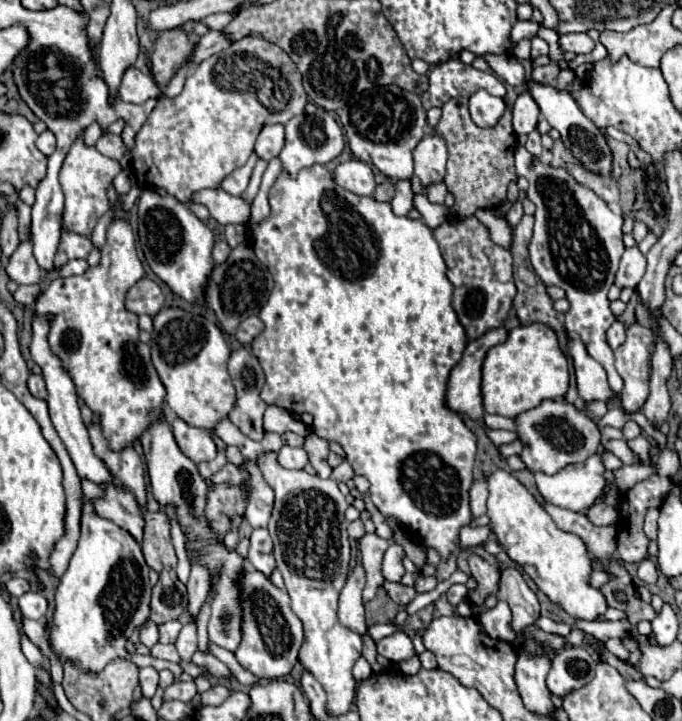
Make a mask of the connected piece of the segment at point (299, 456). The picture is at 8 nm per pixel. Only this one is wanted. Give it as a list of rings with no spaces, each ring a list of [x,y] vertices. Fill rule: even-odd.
[[[283,445],[279,451],[279,463],[287,469],[303,469],[309,463],[309,459],[307,459],[305,449]]]

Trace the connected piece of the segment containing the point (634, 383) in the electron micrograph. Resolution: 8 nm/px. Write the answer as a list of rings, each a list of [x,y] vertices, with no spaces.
[[[631,325],[627,329],[625,343],[615,351],[615,365],[625,381],[625,395],[621,391],[621,399],[627,413],[639,411],[649,397],[649,361],[653,345],[653,333],[647,327]]]

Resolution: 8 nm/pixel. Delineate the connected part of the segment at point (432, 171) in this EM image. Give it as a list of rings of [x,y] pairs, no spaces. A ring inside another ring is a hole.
[[[427,133],[413,151],[415,159],[415,175],[427,187],[431,183],[439,183],[445,177],[445,163],[447,163],[447,145],[443,137],[435,133]]]

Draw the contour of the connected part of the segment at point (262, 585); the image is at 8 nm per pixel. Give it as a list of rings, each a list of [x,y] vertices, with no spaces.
[[[245,567],[237,579],[241,591],[241,645],[235,651],[239,665],[261,679],[281,679],[291,673],[297,663],[297,653],[303,641],[303,625],[291,611],[291,601],[285,589],[277,589],[269,577],[257,573],[253,567]]]

